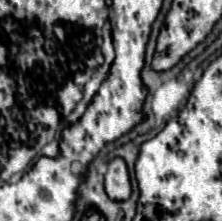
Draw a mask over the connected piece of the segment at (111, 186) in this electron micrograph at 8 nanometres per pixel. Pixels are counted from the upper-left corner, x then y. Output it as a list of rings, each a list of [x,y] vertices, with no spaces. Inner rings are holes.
[[[122,158],[110,160],[108,172],[106,172],[106,194],[112,200],[128,200],[130,192],[132,192],[132,188],[130,188],[126,162]]]

